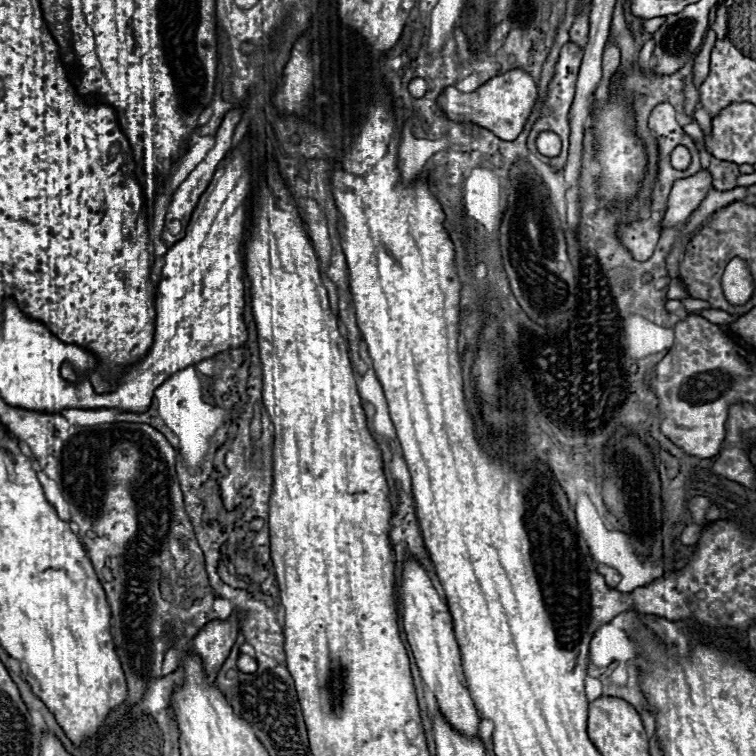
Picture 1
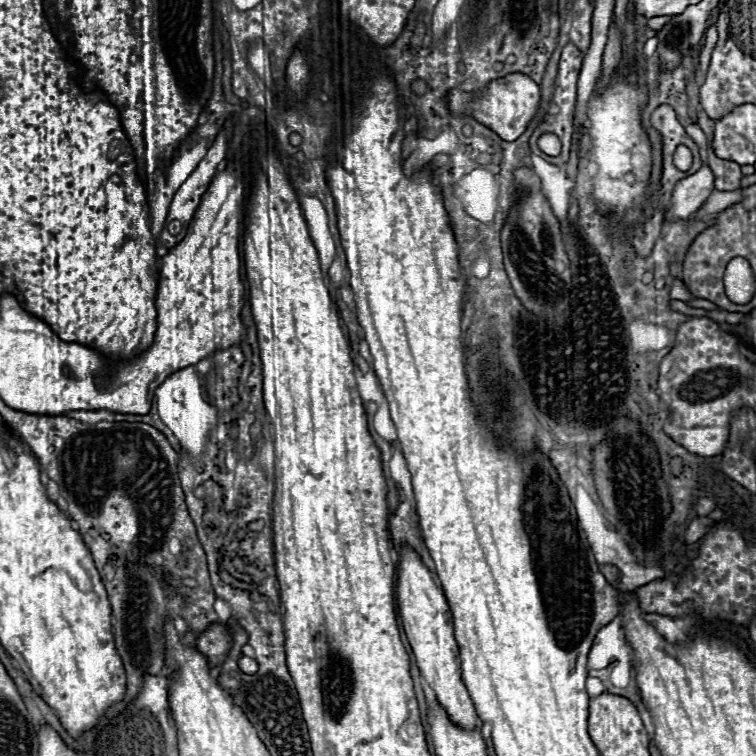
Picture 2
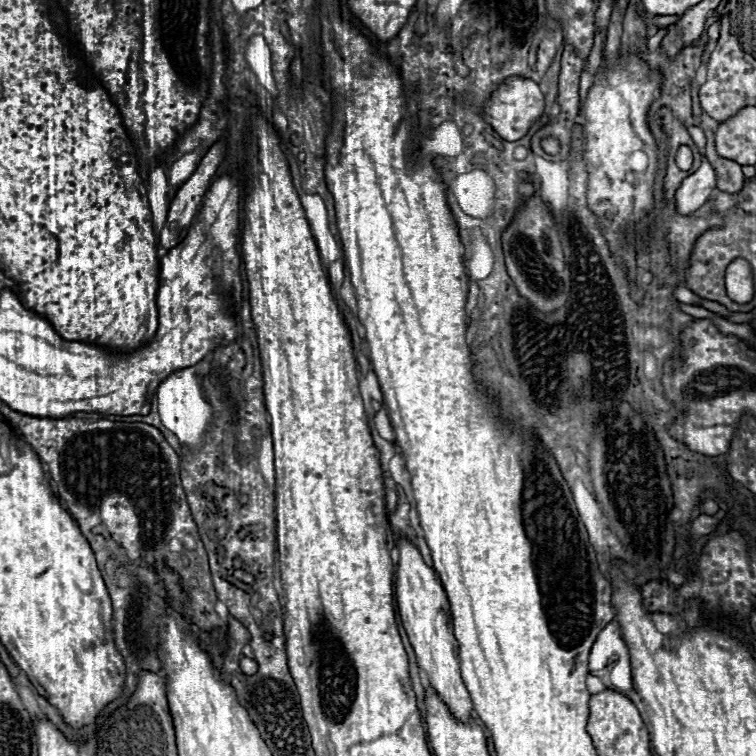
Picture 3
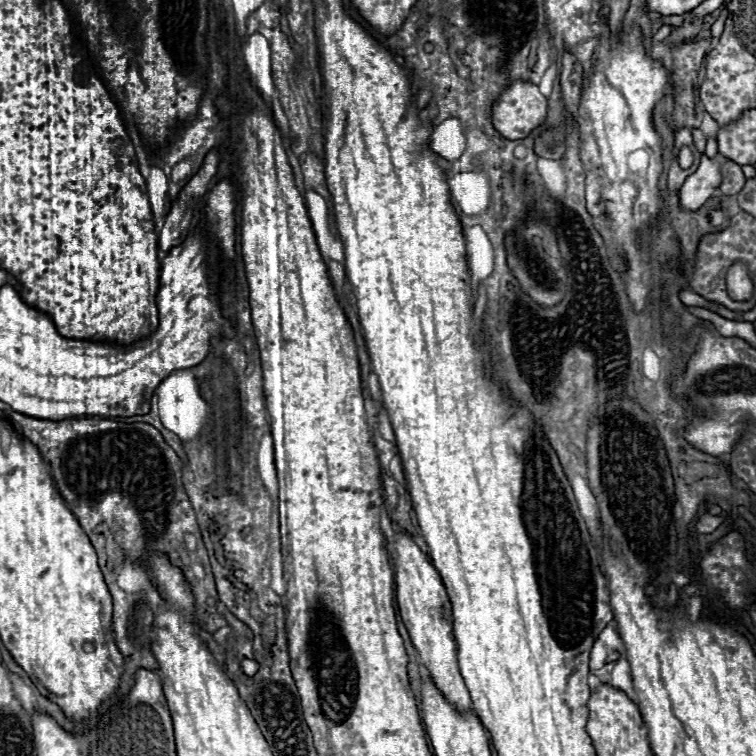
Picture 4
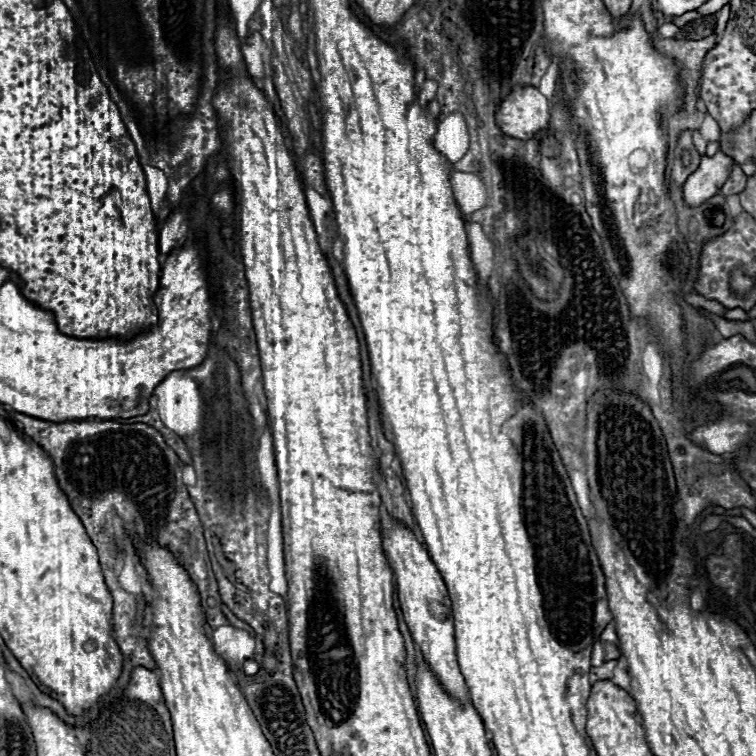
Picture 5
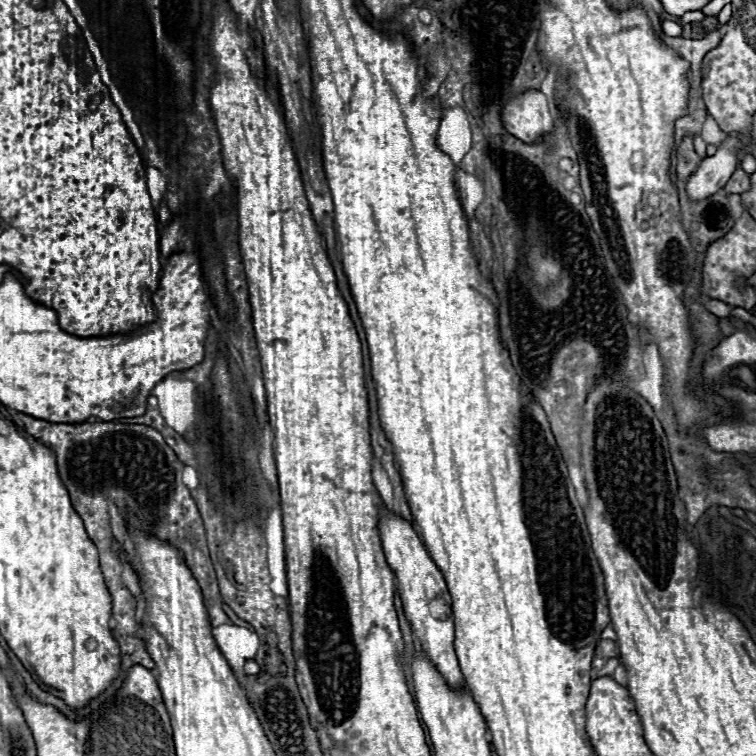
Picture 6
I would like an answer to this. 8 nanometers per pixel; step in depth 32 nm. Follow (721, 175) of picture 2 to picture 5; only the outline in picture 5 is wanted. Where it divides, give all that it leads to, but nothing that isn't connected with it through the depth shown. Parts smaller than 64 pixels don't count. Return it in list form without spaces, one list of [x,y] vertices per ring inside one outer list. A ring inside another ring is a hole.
[[[734,166],[732,168],[732,174],[728,176],[726,184],[720,188],[722,194],[730,196],[730,194],[740,194],[744,188],[746,188],[746,182],[748,182],[748,176],[742,172],[740,166]]]

